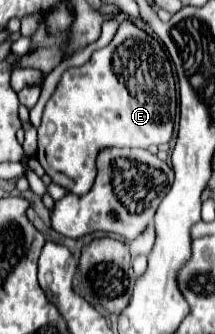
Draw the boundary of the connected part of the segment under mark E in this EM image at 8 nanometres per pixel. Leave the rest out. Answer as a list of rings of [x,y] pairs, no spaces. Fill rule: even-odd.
[[[123,20],[113,36],[113,40],[101,48],[101,50],[95,50],[91,60],[79,68],[67,68],[53,92],[53,96],[49,98],[49,102],[45,104],[45,110],[43,110],[43,118],[41,118],[41,126],[37,129],[37,152],[36,157],[46,174],[51,176],[51,180],[59,186],[63,186],[65,190],[73,192],[73,194],[87,194],[93,186],[93,180],[95,180],[95,154],[101,150],[101,148],[109,148],[109,146],[119,146],[119,148],[147,148],[151,144],[159,146],[159,144],[165,144],[171,140],[173,136],[173,122],[175,122],[175,114],[177,114],[177,92],[175,92],[175,80],[173,80],[173,70],[171,70],[171,62],[163,50],[163,46],[149,34],[145,34],[143,30],[139,30],[133,22],[129,20]]]

